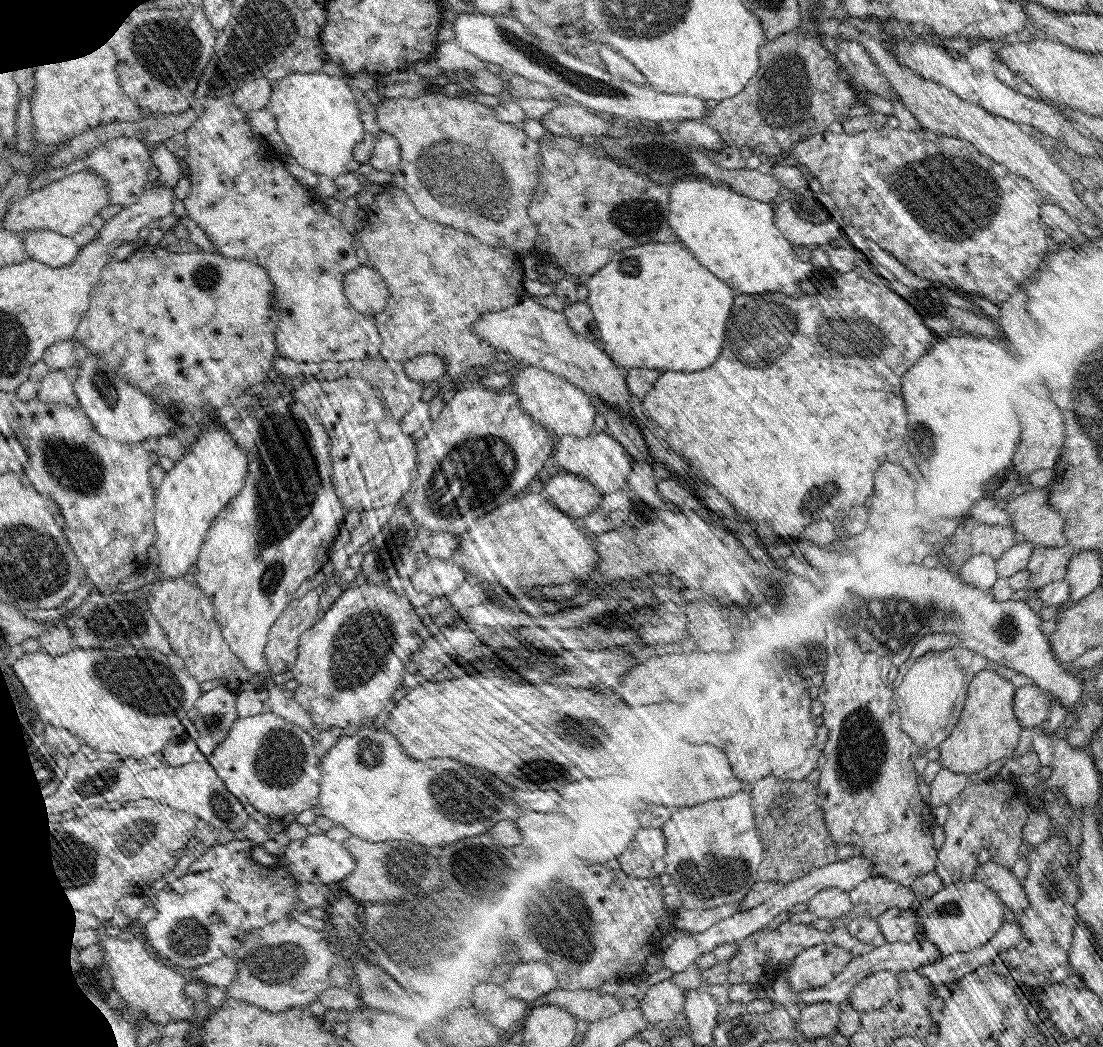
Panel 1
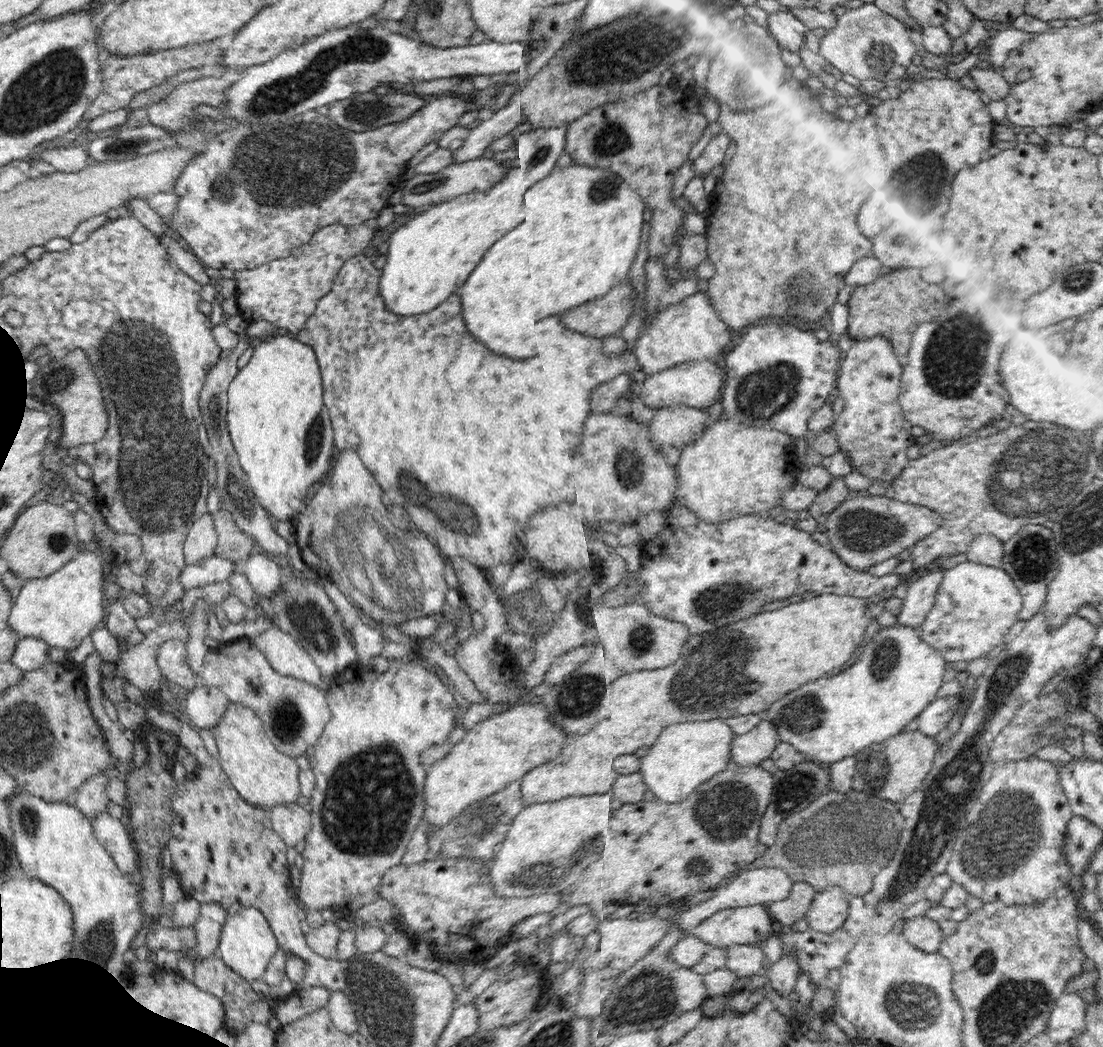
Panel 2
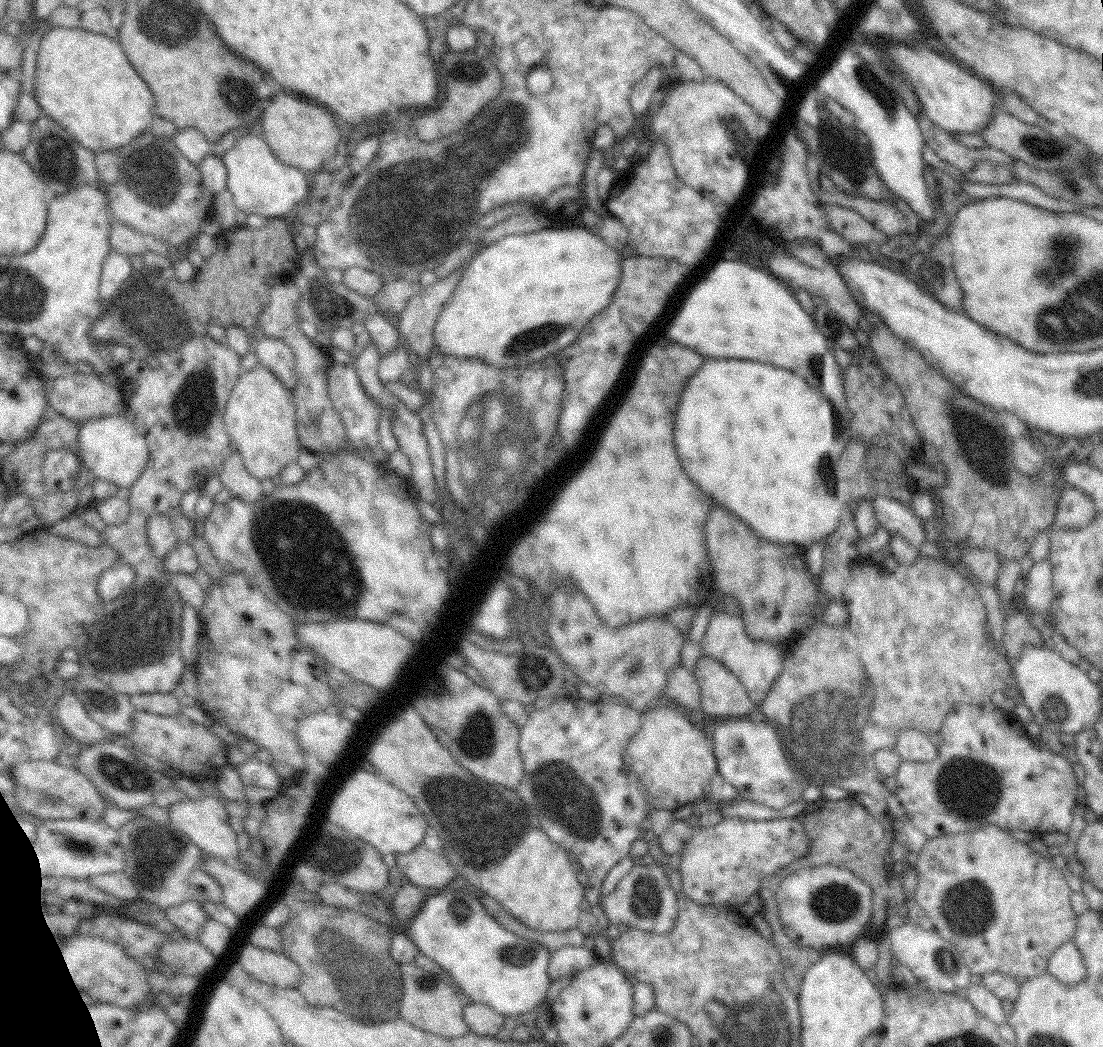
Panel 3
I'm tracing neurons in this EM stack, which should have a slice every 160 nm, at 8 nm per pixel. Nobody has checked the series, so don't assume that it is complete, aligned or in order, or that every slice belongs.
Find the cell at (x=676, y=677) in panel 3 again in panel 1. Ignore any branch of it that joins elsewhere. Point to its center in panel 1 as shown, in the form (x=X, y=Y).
(x=575, y=496)

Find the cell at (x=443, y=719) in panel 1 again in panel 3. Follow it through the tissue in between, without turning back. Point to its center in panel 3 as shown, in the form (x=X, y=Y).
(x=494, y=843)

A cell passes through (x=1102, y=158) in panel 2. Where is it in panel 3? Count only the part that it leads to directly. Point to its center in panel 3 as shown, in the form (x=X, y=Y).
(x=1066, y=966)

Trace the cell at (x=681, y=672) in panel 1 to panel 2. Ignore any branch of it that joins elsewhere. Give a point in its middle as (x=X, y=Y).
(x=614, y=641)

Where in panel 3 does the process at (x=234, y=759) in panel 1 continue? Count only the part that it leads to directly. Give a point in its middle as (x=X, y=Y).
(x=595, y=1007)

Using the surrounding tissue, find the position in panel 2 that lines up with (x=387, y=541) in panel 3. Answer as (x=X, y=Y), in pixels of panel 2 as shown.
(x=376, y=729)

